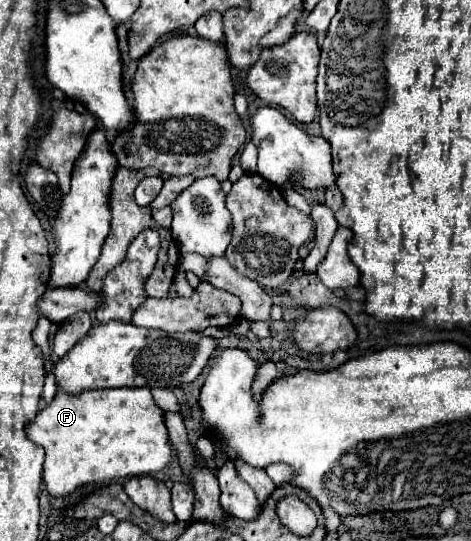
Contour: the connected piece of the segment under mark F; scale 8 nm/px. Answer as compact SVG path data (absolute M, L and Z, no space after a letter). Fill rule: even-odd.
M102 388L80 394L58 390L54 400L26 426L26 434L46 450L44 482L50 496L68 498L88 484L110 484L112 480L120 482L130 476L162 470L172 456L162 412L164 410L154 404L150 388Z

